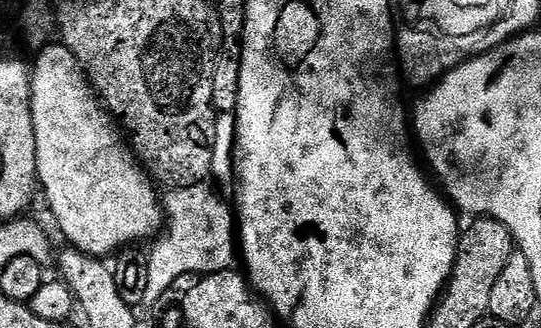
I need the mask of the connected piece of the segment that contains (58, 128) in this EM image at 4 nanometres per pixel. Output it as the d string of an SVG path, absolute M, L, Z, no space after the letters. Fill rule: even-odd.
M64 44L53 45L46 45L40 51L41 59L37 62L37 75L33 78L31 89L33 127L37 141L37 176L40 189L45 189L49 210L58 228L65 233L69 241L66 243L82 254L106 256L112 250L117 252L130 244L141 244L137 242L151 237L153 233L156 235L162 229L163 210L159 205L159 194L157 198L150 175L139 165L118 123L95 93L80 62Z

